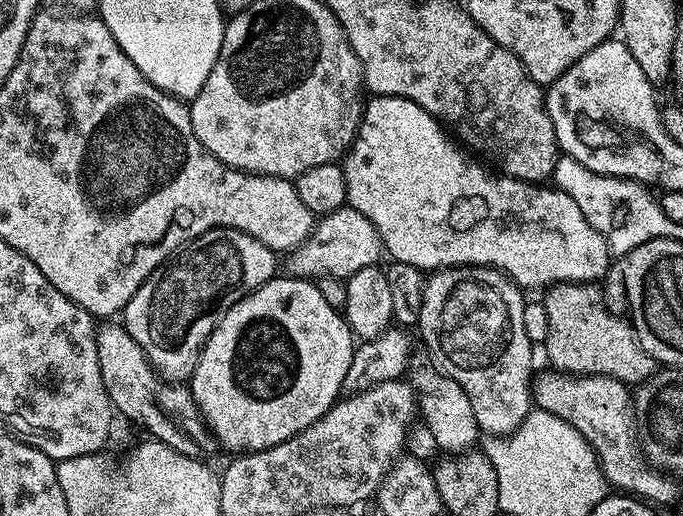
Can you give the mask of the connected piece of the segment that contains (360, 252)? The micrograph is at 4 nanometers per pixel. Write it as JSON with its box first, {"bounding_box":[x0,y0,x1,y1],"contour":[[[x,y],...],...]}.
{"bounding_box":[291,206,382,278],"contour":[[[345,206],[329,216],[323,217],[315,225],[312,236],[305,244],[291,253],[291,271],[300,278],[339,276],[347,278],[358,270],[381,263],[382,245],[378,230],[358,210]]]}

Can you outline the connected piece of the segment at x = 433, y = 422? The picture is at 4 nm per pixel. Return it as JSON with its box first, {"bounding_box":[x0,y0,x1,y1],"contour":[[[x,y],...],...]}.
{"bounding_box":[410,362,482,454],"contour":[[[428,362],[411,365],[410,383],[418,393],[418,410],[422,415],[423,427],[434,434],[439,451],[444,454],[471,453],[475,449],[472,447],[475,446],[476,439],[478,444],[482,433],[478,426],[478,418],[474,418],[474,406],[470,406],[470,398],[466,398],[466,390],[462,390],[458,382],[454,382]]]}

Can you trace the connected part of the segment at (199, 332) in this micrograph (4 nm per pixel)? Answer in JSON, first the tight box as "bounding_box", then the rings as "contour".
{"bounding_box":[123,228,278,382],"contour":[[[212,228],[177,248],[148,275],[142,286],[138,286],[134,298],[130,298],[130,302],[124,307],[123,327],[127,328],[134,342],[142,346],[161,377],[172,382],[187,381],[196,369],[204,343],[208,341],[226,310],[230,310],[241,298],[273,279],[278,272],[276,260],[277,253],[262,246],[262,242],[258,242],[258,238],[250,234],[233,228]]]}

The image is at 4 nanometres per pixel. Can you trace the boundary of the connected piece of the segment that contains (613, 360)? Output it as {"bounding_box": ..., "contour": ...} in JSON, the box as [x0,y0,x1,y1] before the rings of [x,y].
{"bounding_box":[542,284,658,386],"contour":[[[559,284],[547,289],[542,303],[549,319],[548,339],[542,348],[548,351],[548,360],[557,372],[566,372],[574,376],[609,376],[629,386],[639,386],[657,375],[658,365],[651,356],[641,352],[640,345],[627,321],[617,313],[608,311],[604,302],[604,293],[592,284]]]}

